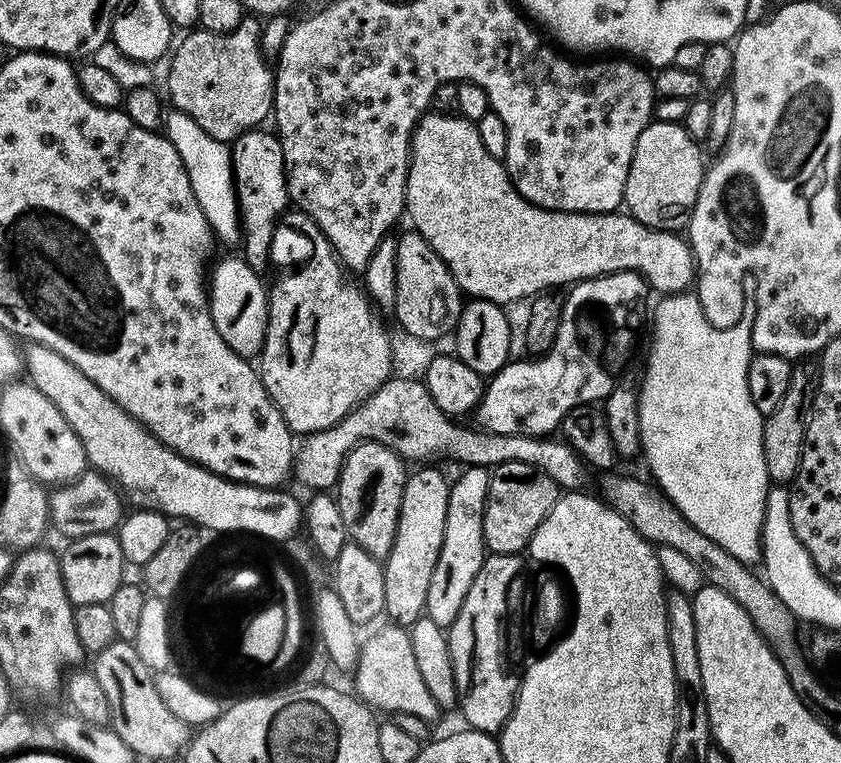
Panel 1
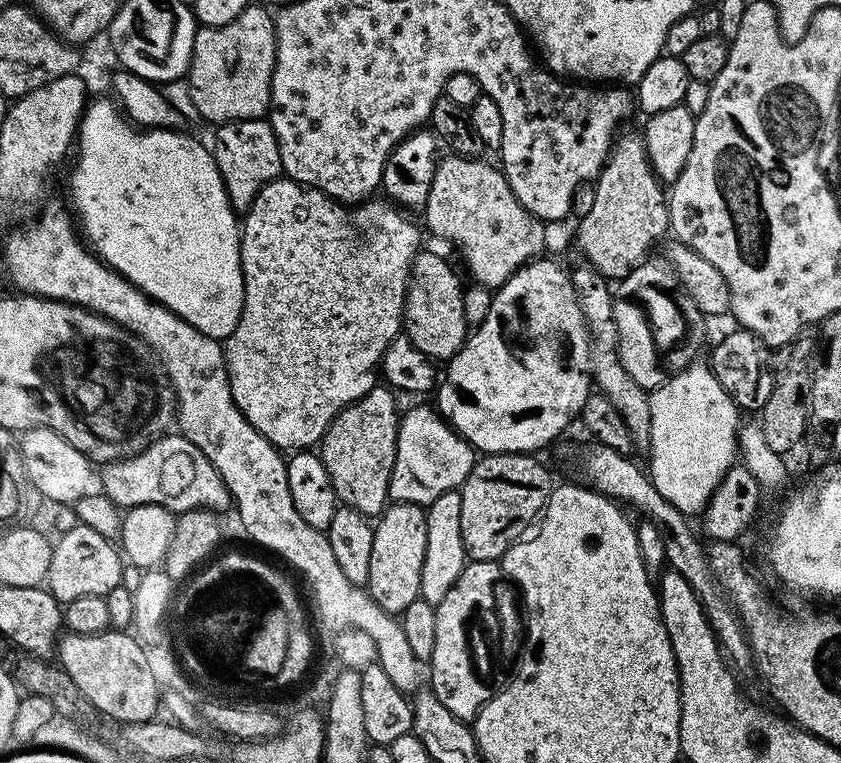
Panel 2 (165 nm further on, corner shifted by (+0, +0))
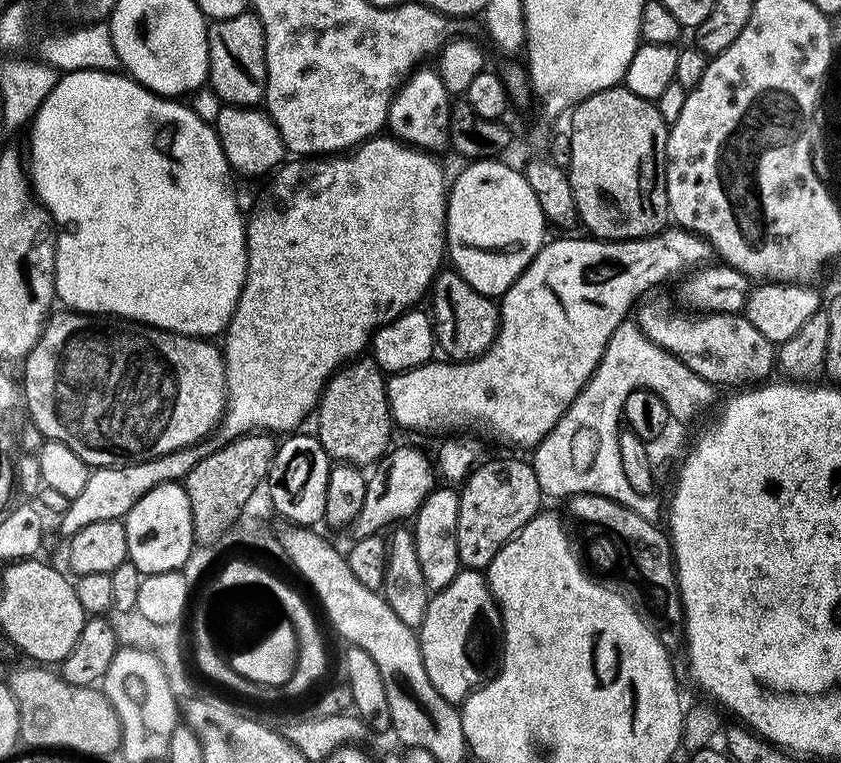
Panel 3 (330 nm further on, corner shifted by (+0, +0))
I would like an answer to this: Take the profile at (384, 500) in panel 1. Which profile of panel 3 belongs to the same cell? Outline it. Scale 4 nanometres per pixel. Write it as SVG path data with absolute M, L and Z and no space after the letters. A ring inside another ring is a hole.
M357 358L345 364L325 384L320 402L314 409L315 420L314 435L333 461L357 466L372 463L375 465L389 451L393 443L391 440L394 421L388 405L388 382L385 373L381 372L380 367L370 358Z

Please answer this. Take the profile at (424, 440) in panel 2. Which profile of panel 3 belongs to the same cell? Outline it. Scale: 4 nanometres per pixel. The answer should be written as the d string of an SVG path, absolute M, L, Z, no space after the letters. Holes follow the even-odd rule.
M393 447L379 461L375 469L377 472L367 477L366 498L363 499L361 512L350 525L352 540L383 533L385 531L383 528L387 524L395 525L397 522L404 522L407 516L408 519L415 517L416 511L420 509L420 503L427 498L437 483L438 476L434 471L433 461L422 449L395 448Z

